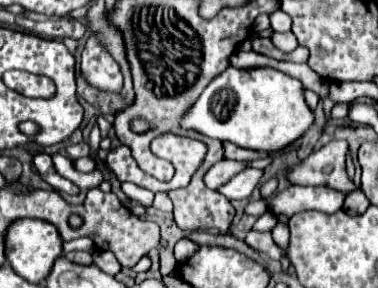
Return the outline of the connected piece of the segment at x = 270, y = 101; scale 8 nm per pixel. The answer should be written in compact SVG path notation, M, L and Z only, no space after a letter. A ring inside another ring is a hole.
M234 66L218 74L180 118L180 126L186 130L196 130L204 136L266 154L284 150L302 138L312 124L314 112L304 100L300 80L274 68L236 70Z

